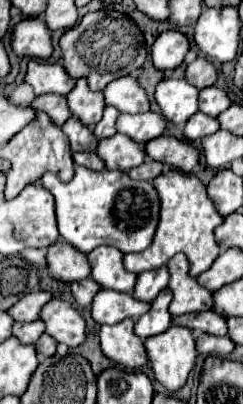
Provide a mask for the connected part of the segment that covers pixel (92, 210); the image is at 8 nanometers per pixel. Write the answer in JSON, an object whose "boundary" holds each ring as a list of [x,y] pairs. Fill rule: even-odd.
{"boundary":[[[77,165],[75,177],[69,183],[61,183],[57,175],[45,173],[41,185],[55,197],[55,213],[61,237],[83,253],[93,251],[99,245],[113,245],[121,253],[145,251],[159,223],[161,201],[157,189],[149,181],[133,181],[123,171],[93,171]]]}

